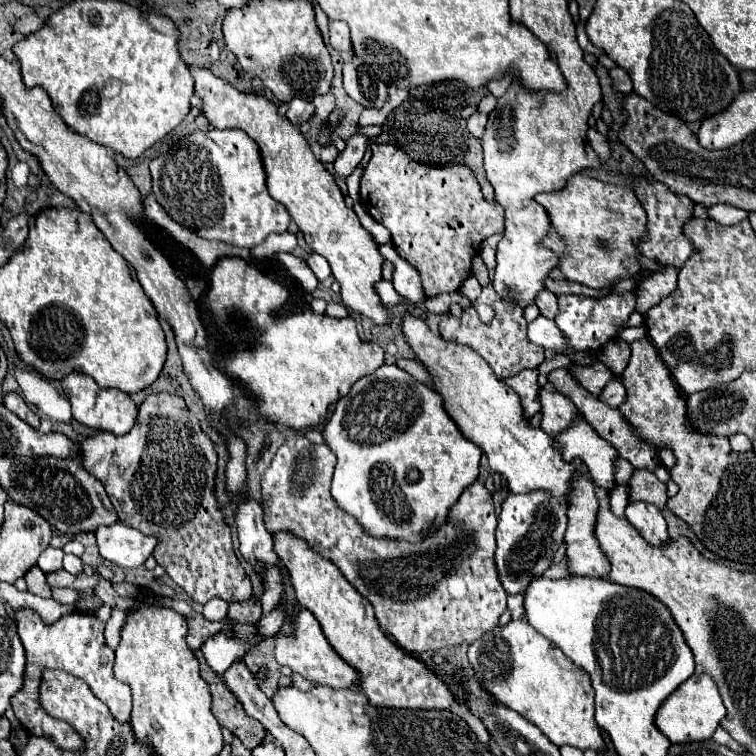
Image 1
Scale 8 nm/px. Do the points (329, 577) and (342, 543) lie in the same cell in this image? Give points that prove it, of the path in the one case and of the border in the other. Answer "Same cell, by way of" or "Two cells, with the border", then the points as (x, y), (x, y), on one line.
Two cells, with the border (302, 539), (314, 553), (332, 562), (337, 567), (337, 570), (340, 570), (340, 573), (348, 580), (348, 583), (355, 587), (356, 591), (364, 597)

